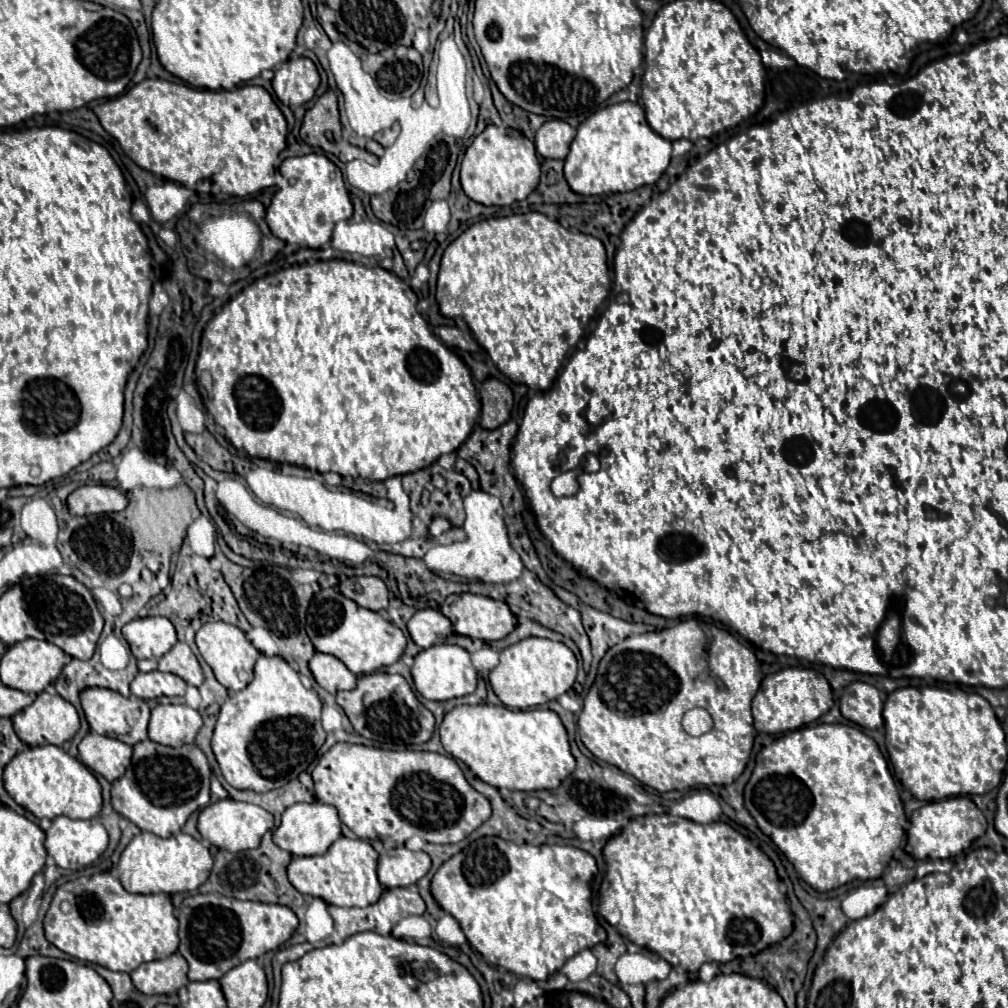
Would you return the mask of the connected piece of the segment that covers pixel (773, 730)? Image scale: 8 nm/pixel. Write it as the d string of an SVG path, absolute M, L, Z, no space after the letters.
M786 668L776 674L768 674L758 694L752 702L754 728L766 734L780 734L788 730L796 730L804 724L818 720L832 708L832 688L828 680L810 668Z

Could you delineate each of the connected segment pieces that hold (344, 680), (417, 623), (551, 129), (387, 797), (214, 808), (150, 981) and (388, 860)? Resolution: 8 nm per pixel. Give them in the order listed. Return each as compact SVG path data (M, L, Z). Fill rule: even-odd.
M316 652L310 658L308 668L310 668L314 680L324 690L328 690L330 694L336 694L340 690L352 690L352 688L356 688L356 680L358 678L336 656Z
M426 608L418 610L408 620L408 632L420 648L430 648L434 644L442 644L448 634L452 634L452 624L440 610Z
M548 120L536 132L536 150L544 158L566 158L576 130L562 120Z
M338 742L322 754L318 766L312 772L316 798L338 810L340 820L358 836L366 840L390 838L396 844L418 836L432 844L452 844L464 840L484 820L490 818L490 802L476 792L464 778L460 766L452 756L436 752L390 750L380 747Z
M224 798L214 804L208 804L198 816L198 832L202 834L202 838L228 852L244 852L244 850L258 848L260 838L270 828L274 828L274 818L270 812L266 812L256 804L236 802L232 798Z
M170 954L164 960L140 964L130 972L134 986L142 994L174 994L188 984L188 964L180 954Z
M392 848L380 854L378 874L384 888L416 884L430 870L430 856L426 852L412 852L408 848Z

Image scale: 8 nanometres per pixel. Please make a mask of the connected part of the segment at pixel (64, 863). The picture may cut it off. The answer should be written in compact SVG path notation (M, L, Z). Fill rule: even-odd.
M56 816L46 832L44 846L60 868L80 870L102 856L108 848L108 834L98 818L72 820Z

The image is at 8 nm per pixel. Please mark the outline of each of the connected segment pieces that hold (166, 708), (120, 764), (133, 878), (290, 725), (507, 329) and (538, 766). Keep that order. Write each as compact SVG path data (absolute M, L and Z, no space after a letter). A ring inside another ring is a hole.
M158 704L152 708L148 738L164 746L182 746L192 744L196 732L202 726L202 716L198 710L186 704Z
M88 732L78 744L78 754L80 754L80 760L92 772L98 772L108 782L114 782L126 772L132 758L132 746L116 738Z
M140 832L130 840L118 860L118 878L128 892L134 894L176 894L192 892L208 880L212 870L210 850L192 836L178 832L170 838L160 838L152 832Z
M262 654L254 666L254 680L242 692L236 692L228 698L214 728L212 750L226 782L238 790L268 792L294 780L310 766L326 740L326 732L320 724L320 708L322 704L316 692L302 686L296 670L292 670L284 658Z
M526 212L486 218L450 242L440 262L436 302L442 316L462 316L466 320L478 344L486 348L504 376L516 384L548 390L564 360L580 342L584 328L608 298L608 292L606 250L598 238L564 228L540 212Z
M492 704L456 706L446 712L438 734L448 754L462 760L482 782L494 788L522 792L554 790L576 766L566 728L558 714L548 708L510 710Z

